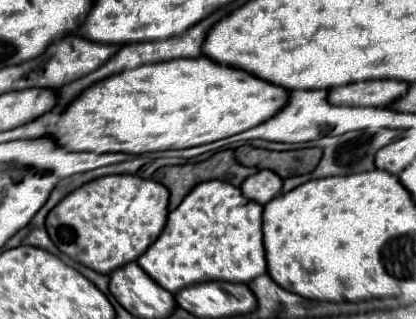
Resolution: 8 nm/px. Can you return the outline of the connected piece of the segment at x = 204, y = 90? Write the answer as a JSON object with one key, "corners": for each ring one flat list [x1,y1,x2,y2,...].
{"corners":[[206,56,184,58,176,62,158,62,156,66,126,70,84,90,60,116,58,124,52,128,52,138,56,138,58,146,72,152,142,154,168,148,192,148,250,130,260,122,272,118,272,114,278,114,284,108,284,102,288,102,286,88,256,78,246,70,212,62]]}

